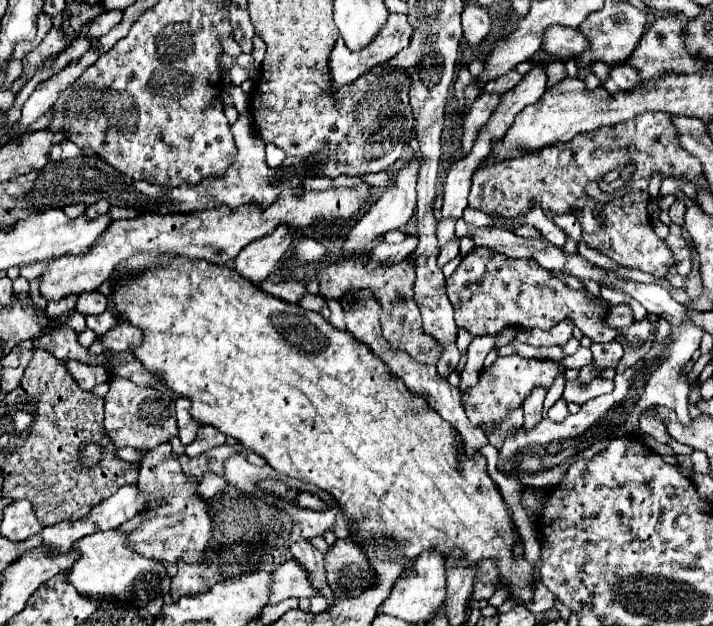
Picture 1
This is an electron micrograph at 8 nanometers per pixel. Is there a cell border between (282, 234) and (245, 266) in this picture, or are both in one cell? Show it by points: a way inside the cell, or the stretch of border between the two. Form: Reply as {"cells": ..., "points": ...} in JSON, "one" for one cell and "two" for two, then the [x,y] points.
{"cells":"one","points":[[266,249]]}

